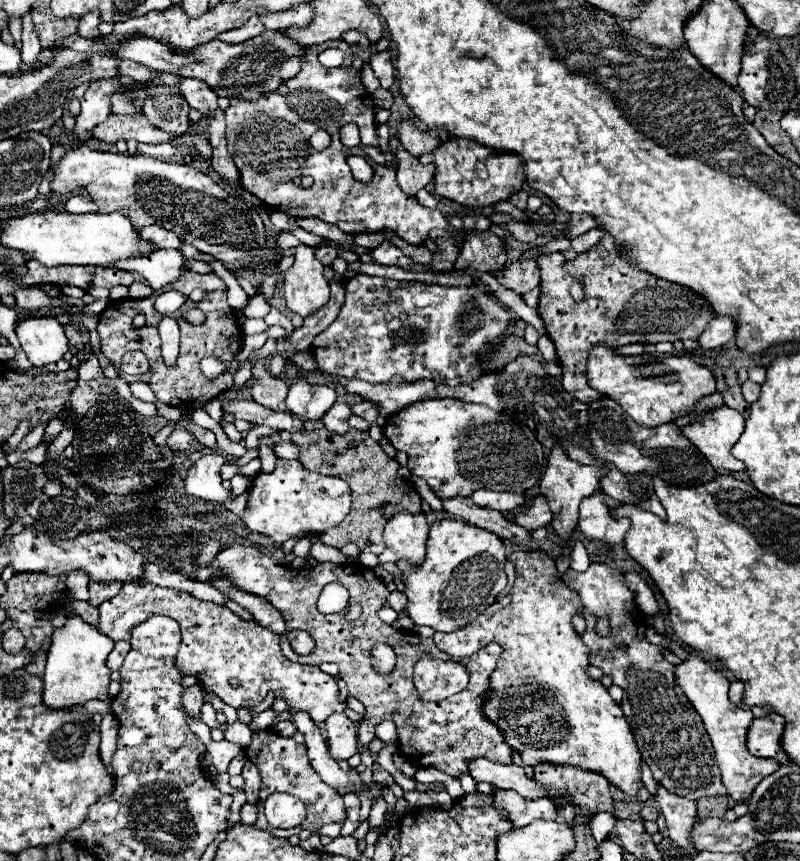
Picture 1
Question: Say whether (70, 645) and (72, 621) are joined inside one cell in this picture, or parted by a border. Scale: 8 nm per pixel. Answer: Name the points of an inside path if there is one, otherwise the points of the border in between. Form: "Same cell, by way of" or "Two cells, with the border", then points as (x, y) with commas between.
Same cell, by way of (69, 633)

